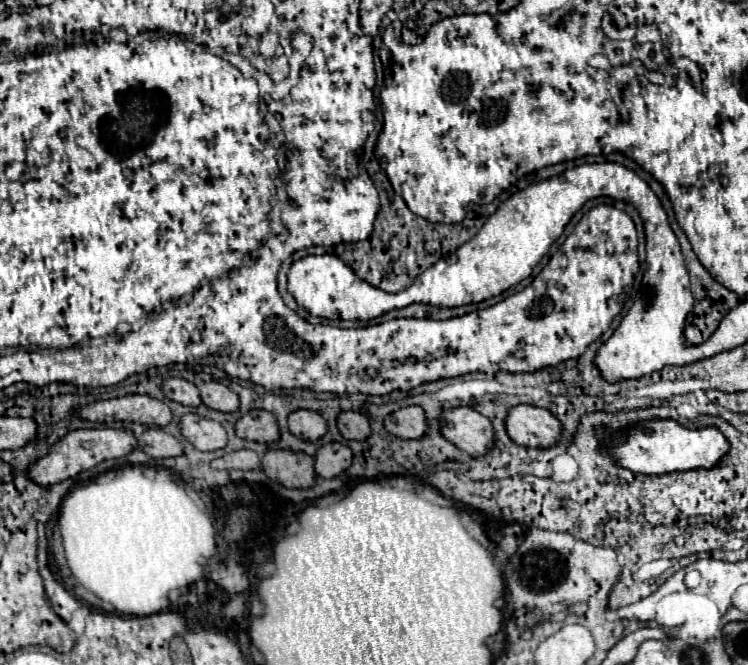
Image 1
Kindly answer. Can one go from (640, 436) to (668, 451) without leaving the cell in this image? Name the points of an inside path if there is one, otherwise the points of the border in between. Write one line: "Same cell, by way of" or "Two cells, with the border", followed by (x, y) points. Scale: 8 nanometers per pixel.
Same cell, by way of (653, 447)

